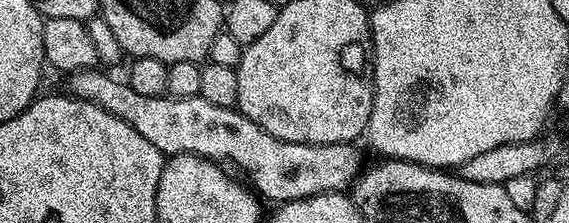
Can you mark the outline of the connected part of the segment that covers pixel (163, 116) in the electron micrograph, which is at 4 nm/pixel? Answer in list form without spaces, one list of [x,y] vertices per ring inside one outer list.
[[[99,71],[70,73],[70,95],[81,100],[92,100],[117,118],[129,122],[129,126],[133,126],[133,130],[137,130],[137,134],[142,134],[148,142],[153,142],[153,146],[157,146],[164,157],[191,152],[195,156],[203,156],[207,160],[230,166],[248,185],[253,186],[264,201],[282,202],[309,198],[322,192],[343,192],[350,189],[361,171],[359,152],[354,143],[285,142],[261,130],[257,122],[235,108],[213,106],[213,102],[205,102],[205,98],[200,95],[164,94],[148,98],[145,94],[137,94],[137,90],[130,88],[126,82],[119,81],[118,84],[113,77]]]

